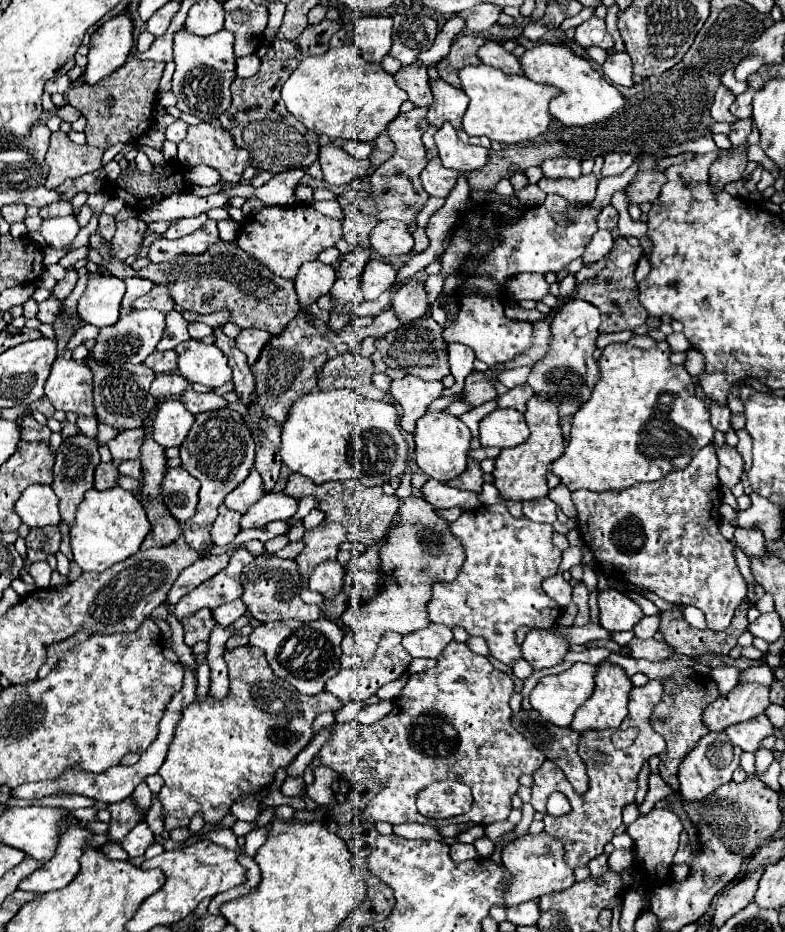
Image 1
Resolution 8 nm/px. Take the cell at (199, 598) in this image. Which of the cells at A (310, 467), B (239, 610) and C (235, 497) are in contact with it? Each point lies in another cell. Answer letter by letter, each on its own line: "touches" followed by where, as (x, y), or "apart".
A: apart
B: touches (226, 603)
C: apart

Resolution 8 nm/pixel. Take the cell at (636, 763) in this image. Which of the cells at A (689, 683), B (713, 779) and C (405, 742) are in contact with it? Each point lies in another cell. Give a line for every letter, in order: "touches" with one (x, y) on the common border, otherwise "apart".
A: touches (651, 718)
B: apart
C: touches (538, 767)

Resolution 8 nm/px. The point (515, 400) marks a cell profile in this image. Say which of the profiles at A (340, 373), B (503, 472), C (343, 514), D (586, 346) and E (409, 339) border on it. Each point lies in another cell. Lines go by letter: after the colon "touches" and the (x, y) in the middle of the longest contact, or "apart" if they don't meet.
A: apart
B: touches (526, 403)
C: apart
D: touches (531, 387)
E: apart

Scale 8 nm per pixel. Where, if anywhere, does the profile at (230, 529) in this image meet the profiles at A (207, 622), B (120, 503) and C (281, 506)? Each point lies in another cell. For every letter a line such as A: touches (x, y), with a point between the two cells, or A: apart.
A: apart
B: apart
C: touches (239, 522)

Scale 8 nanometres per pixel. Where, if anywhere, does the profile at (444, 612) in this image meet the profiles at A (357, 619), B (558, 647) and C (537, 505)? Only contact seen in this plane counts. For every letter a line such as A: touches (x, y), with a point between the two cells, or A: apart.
A: touches (449, 580)
B: touches (544, 627)
C: touches (537, 521)

